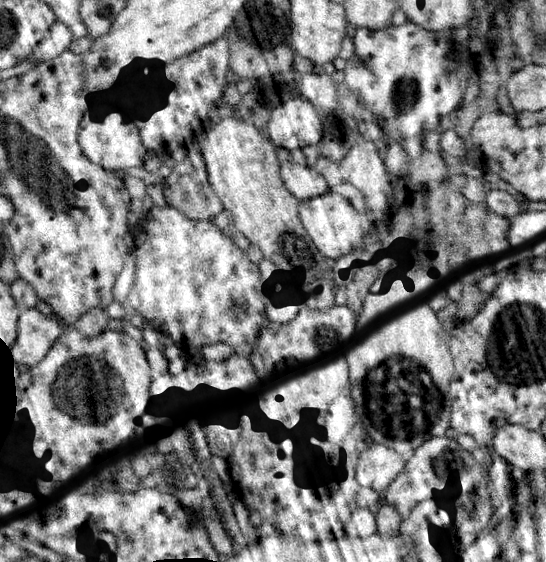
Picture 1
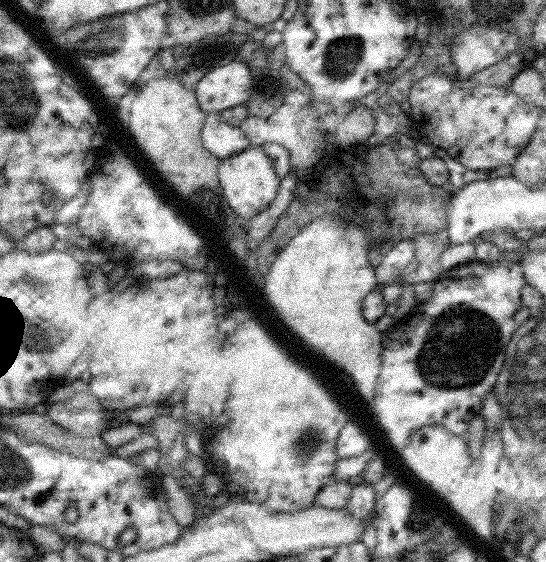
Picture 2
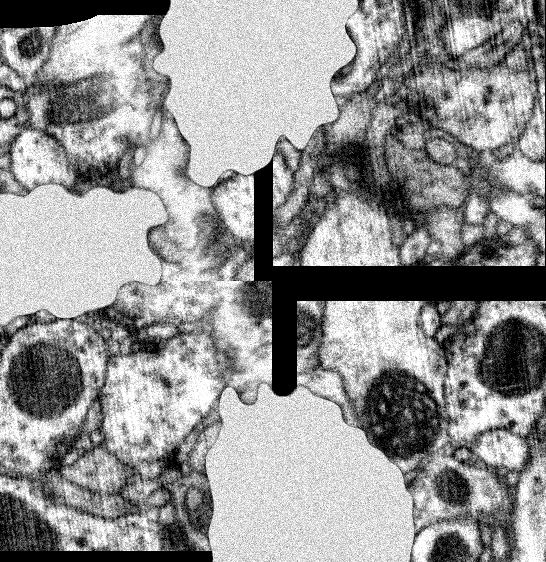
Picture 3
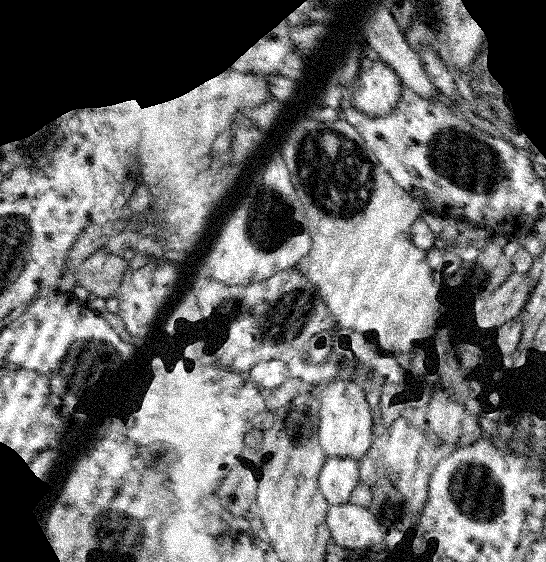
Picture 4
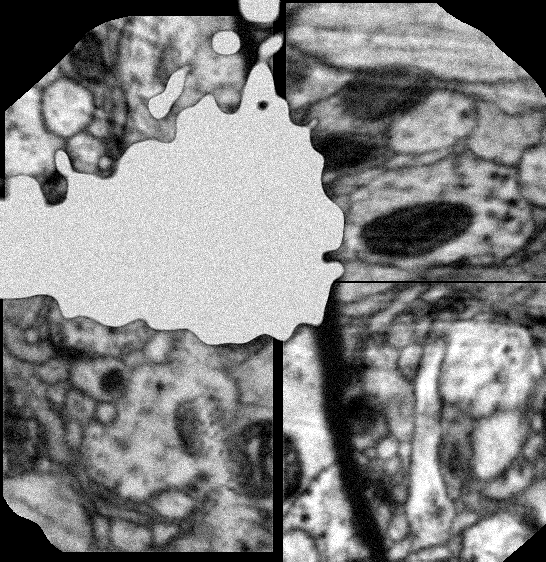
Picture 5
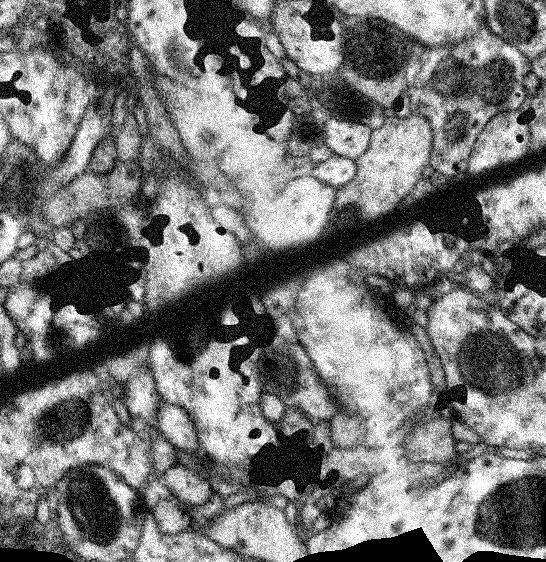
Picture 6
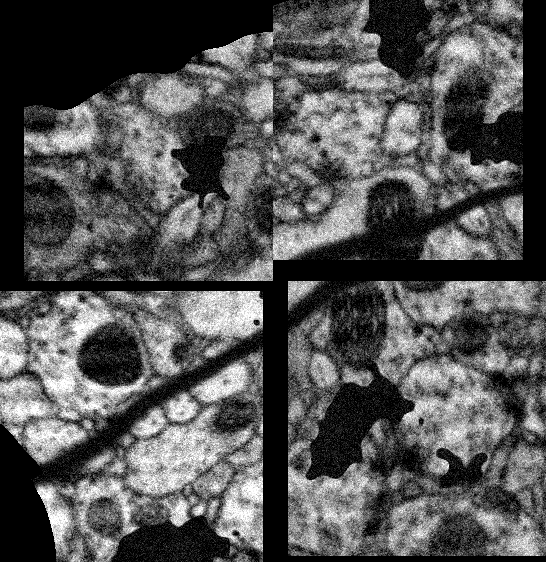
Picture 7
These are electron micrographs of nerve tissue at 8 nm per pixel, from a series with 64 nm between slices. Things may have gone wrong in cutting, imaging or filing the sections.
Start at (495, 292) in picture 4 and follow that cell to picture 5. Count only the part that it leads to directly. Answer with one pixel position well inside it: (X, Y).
(380, 378)

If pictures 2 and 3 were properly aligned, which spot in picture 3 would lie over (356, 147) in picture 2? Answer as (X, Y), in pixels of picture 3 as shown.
(359, 136)

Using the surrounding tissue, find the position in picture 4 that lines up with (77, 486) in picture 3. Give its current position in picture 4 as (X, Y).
(73, 266)

